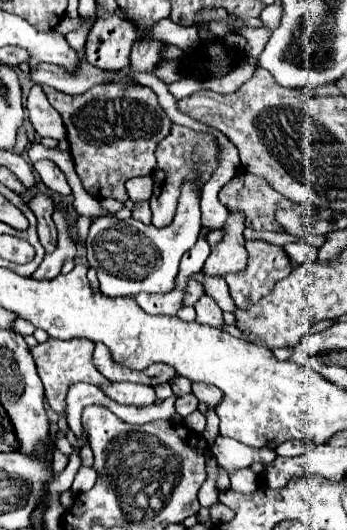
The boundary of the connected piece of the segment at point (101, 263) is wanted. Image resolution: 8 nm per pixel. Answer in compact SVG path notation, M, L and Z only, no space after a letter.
M184 183L182 185L182 195L180 195L180 203L176 209L176 217L174 223L168 227L146 227L144 223L136 221L136 219L118 219L118 217L98 217L92 221L90 225L90 233L86 239L86 251L88 251L88 263L90 267L96 269L98 273L98 281L100 281L100 289L104 295L108 297L126 297L126 295L138 295L138 293L168 293L174 287L174 279L178 275L178 265L182 255L196 243L198 235L200 235L200 205L198 205L198 195L196 195L196 187L192 183Z

